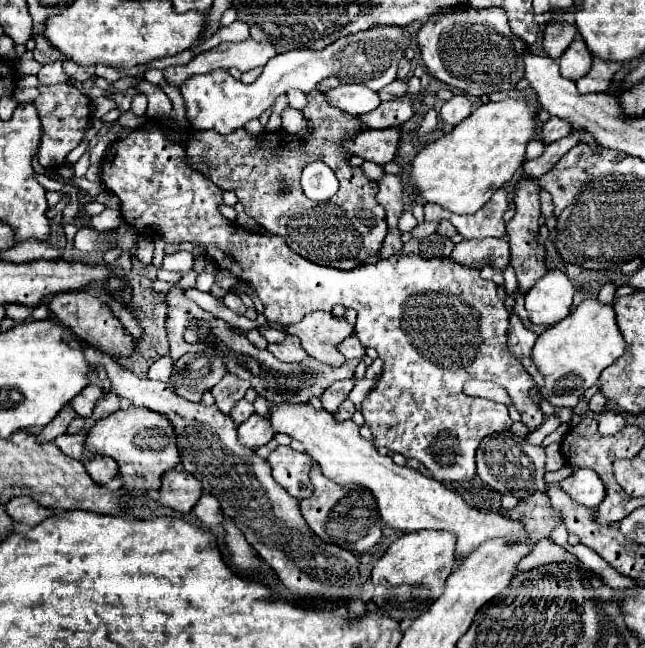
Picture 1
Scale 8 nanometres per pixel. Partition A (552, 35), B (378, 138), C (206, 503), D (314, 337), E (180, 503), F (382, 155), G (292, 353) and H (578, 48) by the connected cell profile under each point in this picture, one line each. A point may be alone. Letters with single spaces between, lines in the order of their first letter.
A
B F
C
D
E
G
H

